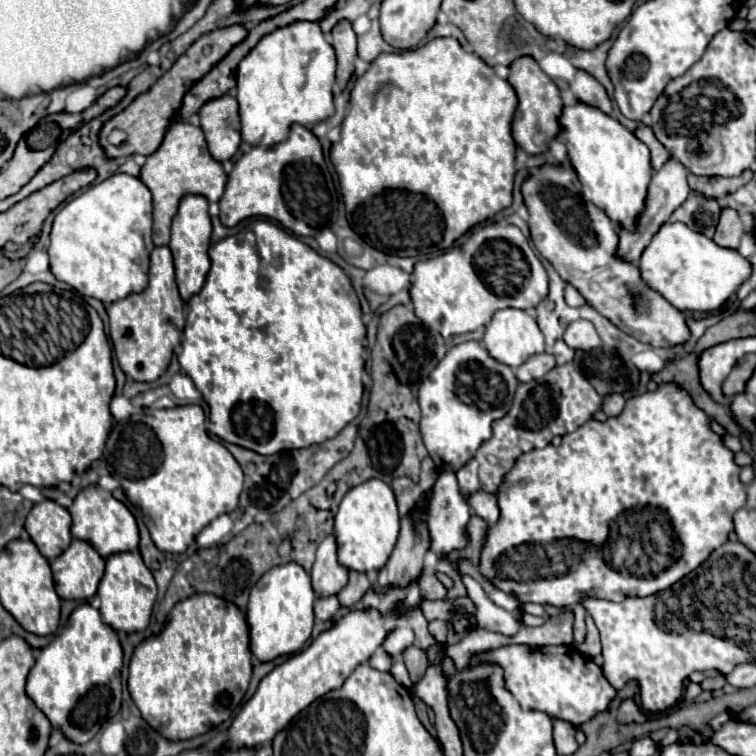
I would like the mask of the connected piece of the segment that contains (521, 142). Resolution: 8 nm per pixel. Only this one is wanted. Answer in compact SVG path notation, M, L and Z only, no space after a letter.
M529 57L515 59L511 63L509 71L511 71L509 83L513 85L513 89L519 97L519 105L517 105L517 111L513 117L513 139L519 145L519 149L523 149L527 155L545 153L549 149L549 143L563 129L559 123L559 117L563 113L563 101L561 101L559 89L553 83L553 79L541 71L541 67L537 65L535 59L529 59Z

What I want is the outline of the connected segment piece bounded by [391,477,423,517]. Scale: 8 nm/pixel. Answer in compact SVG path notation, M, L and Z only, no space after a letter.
M401 477L401 479L393 479L391 483L391 489L395 493L395 499L397 499L397 507L399 507L399 515L405 517L413 503L417 503L417 495L421 495L421 487L417 483L413 483L409 477Z

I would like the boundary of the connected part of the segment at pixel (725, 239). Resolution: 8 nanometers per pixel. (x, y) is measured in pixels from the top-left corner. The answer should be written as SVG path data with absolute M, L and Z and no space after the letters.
M725 207L721 211L721 221L717 225L717 231L715 231L713 241L717 245L721 245L721 247L737 249L739 247L739 241L741 241L741 235L743 235L743 223L741 223L737 211Z

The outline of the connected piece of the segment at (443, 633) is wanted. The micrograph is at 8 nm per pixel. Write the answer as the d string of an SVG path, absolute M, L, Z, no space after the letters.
M439 619L429 621L429 623L427 623L427 629L429 629L429 633L431 633L439 643L443 643L443 641L447 639L447 623L445 623L445 621L439 621Z

